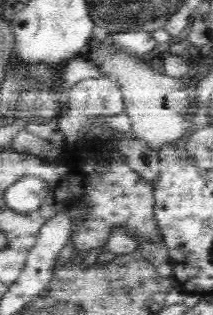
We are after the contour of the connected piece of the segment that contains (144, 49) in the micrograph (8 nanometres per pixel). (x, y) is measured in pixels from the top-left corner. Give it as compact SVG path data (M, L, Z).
M160 27L152 33L141 29L121 31L121 33L116 33L113 37L110 37L109 41L129 50L131 53L138 53L142 56L145 53L149 54L152 49L157 47L158 43L167 42L170 38L171 35Z

